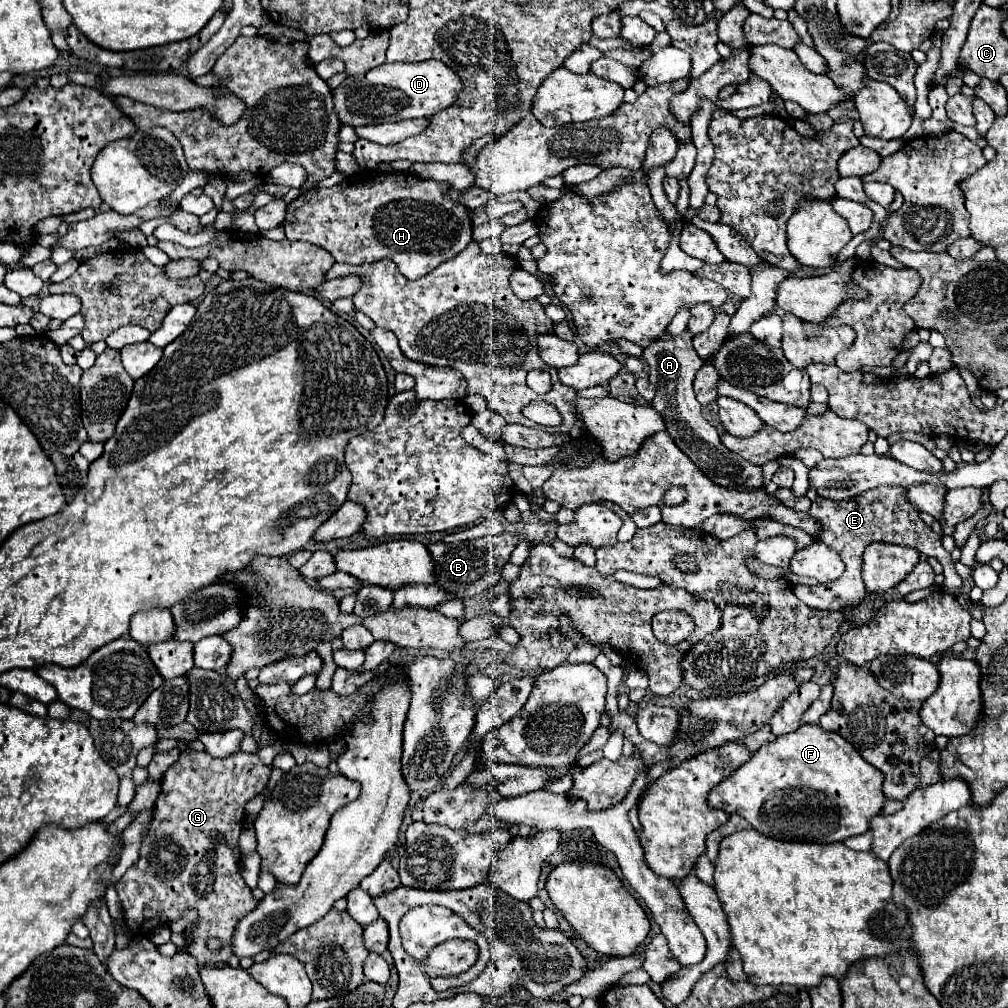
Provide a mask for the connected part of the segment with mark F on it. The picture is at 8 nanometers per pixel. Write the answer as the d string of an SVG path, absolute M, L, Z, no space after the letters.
M801 724L795 732L789 732L789 734L783 734L783 736L777 736L769 742L765 742L757 752L753 752L753 756L739 768L735 770L729 778L725 778L721 784L715 786L715 790L711 790L709 794L709 806L711 808L717 808L717 810L723 810L727 814L739 814L743 816L757 832L761 832L763 836L769 836L769 838L777 838L777 840L793 840L793 842L819 842L819 844L825 844L825 842L843 842L845 838L849 836L857 836L857 834L863 834L869 830L869 820L873 816L877 816L883 808L883 790L881 790L881 784L883 784L883 774L879 770L875 770L869 762L865 762L861 758L861 754L847 742L843 740L837 732L825 732L819 724Z

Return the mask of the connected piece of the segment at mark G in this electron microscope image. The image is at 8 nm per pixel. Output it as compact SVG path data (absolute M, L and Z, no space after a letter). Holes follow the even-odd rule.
M181 752L179 760L165 772L161 780L161 794L155 802L151 828L141 844L141 858L115 884L123 904L125 924L135 938L147 936L155 928L167 926L185 916L189 910L195 910L197 918L185 928L185 932L195 930L189 950L191 956L195 956L199 964L225 964L231 958L231 934L235 932L239 918L255 910L255 904L259 904L239 870L241 822L245 818L245 804L265 790L271 770L273 766L265 766L257 754L235 752L231 758L211 758L207 752ZM207 938L221 938L223 948L217 954L211 954L205 948Z

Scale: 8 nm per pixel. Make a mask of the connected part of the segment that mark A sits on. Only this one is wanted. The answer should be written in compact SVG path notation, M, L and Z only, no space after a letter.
M681 332L679 336L665 336L651 342L643 348L641 358L649 366L649 382L655 386L653 406L663 414L663 422L667 422L665 430L673 438L673 442L717 484L721 486L745 486L745 488L759 488L763 486L761 468L739 458L739 454L727 450L721 440L719 432L713 424L703 418L701 404L693 394L693 378L697 370L703 366L703 360L695 354L691 346L691 332Z

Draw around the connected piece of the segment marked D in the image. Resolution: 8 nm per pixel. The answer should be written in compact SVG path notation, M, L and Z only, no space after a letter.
M427 60L419 64L381 64L369 70L365 76L349 76L333 92L335 112L341 124L365 126L365 124L383 124L399 122L407 118L429 118L447 106L453 106L455 98L463 90L461 78L443 62Z

